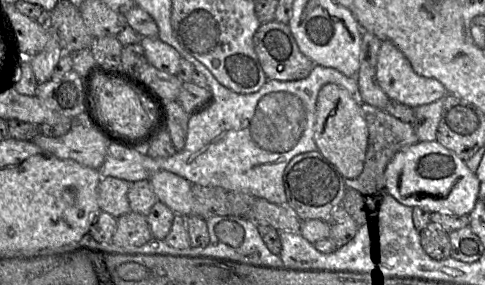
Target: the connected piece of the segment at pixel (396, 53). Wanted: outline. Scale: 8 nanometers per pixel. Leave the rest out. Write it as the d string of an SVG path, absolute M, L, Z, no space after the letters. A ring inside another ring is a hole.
M389 41L380 46L376 79L390 100L411 108L442 100L448 94L438 80L416 74L404 54Z

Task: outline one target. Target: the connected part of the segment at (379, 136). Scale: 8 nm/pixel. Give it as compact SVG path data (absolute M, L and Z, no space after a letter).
M361 103L360 109L367 125L367 150L363 169L353 179L344 179L344 192L353 190L359 195L386 192L384 171L393 156L400 150L419 141L411 123L402 122L382 109Z

